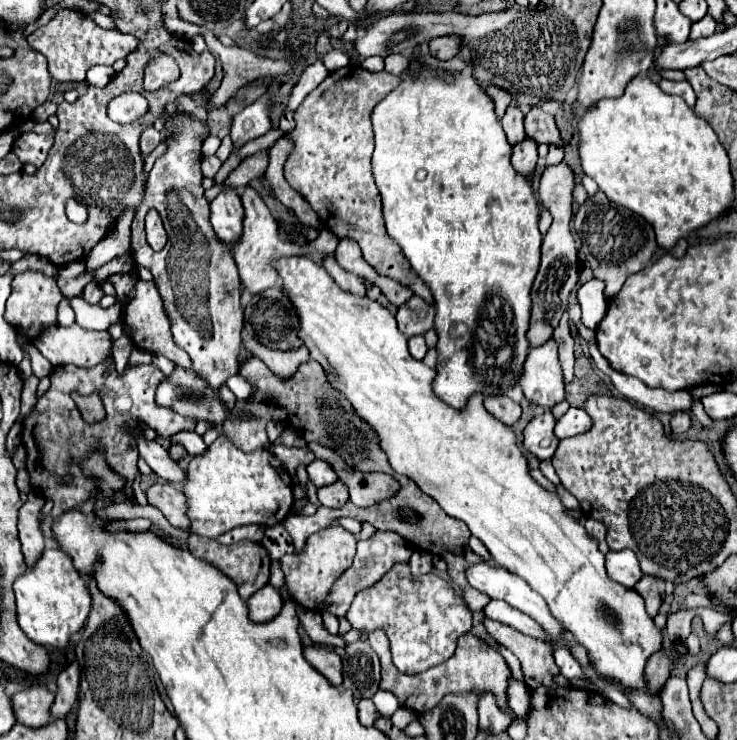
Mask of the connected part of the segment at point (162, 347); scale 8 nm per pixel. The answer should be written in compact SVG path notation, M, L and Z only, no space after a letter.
M139 281L135 285L135 297L125 305L125 323L131 327L131 341L135 347L149 351L149 353L161 353L167 359L171 359L173 363L179 363L181 367L191 367L191 361L183 361L177 357L177 349L175 349L175 341L171 337L171 325L169 325L169 317L163 311L161 305L161 297L157 293L157 287L153 281Z

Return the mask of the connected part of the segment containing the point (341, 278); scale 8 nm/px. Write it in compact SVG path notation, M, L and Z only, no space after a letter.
M331 253L329 257L325 257L325 261L323 261L323 265L325 265L325 269L327 269L327 273L335 279L335 283L341 287L341 289L345 289L345 291L349 291L349 293L353 293L353 295L365 295L365 283L363 283L363 279L361 277L357 277L357 275L353 275L353 273L347 273L345 269L341 269L339 267L339 263L335 261L335 255Z

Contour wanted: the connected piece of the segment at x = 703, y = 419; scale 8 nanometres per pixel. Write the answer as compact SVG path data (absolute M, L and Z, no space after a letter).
M697 400L693 404L691 412L693 413L694 418L698 420L704 428L709 429L712 427L713 421L705 413L703 405L700 400Z

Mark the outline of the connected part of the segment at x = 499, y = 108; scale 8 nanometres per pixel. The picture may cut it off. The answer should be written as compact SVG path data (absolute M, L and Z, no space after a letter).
M487 85L485 91L487 91L489 97L493 99L493 103L495 103L495 113L497 113L497 117L501 119L501 117L505 115L507 105L511 103L511 93L505 93L505 89L497 89L497 85Z

